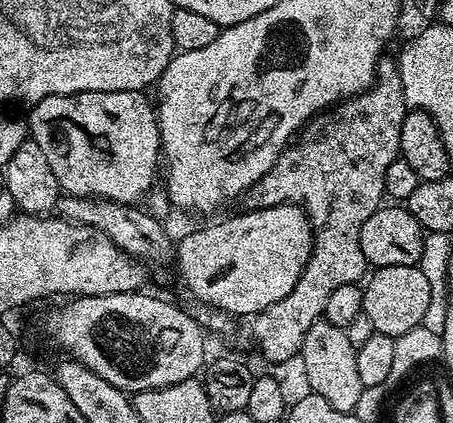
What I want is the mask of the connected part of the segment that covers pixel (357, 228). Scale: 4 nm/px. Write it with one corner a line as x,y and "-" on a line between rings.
381,58
372,86
362,94
355,95
350,105
330,107
312,116
247,196
247,206
252,209
295,203
304,208
312,226
312,252
302,277
298,277
298,283
290,293
286,293
286,297
282,297
282,301
270,305
270,309
260,311
250,319
252,339
257,349
272,363
295,360
306,341
306,333
310,333
313,325
321,322
330,293
342,285
360,283
369,270
370,264
362,253
362,225
366,225
366,220
385,202
386,169
390,169
399,156
402,121
406,114
400,65
395,58
388,58

